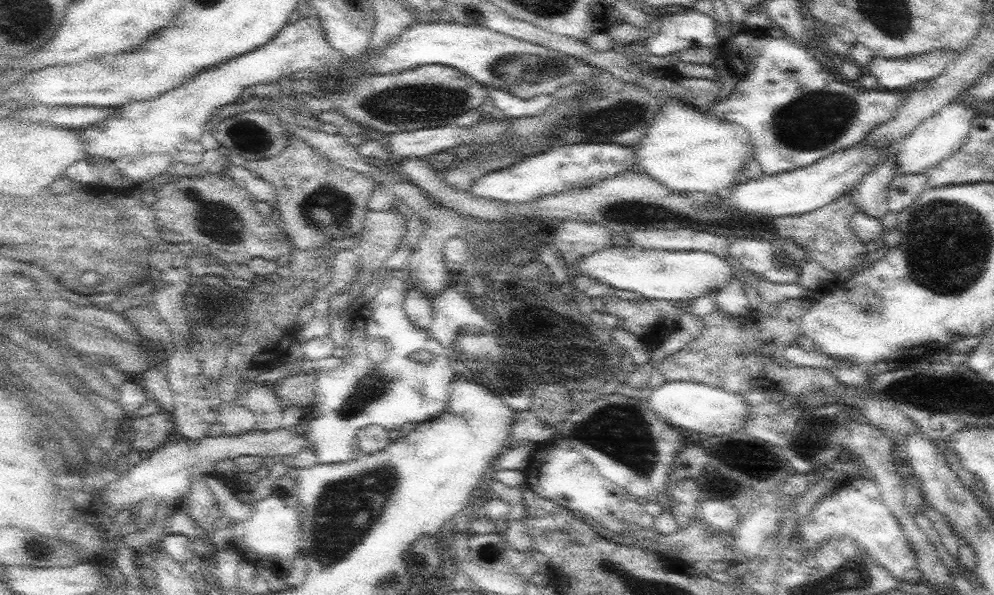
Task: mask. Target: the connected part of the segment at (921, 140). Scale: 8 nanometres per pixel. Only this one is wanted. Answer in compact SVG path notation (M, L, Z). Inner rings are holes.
M958 98L918 124L909 136L895 148L895 151L898 152L898 172L896 175L915 175L927 172L928 169L935 167L942 160L959 152L960 148L968 143L972 120L976 118L976 109L974 106L970 107L968 103L970 101Z

